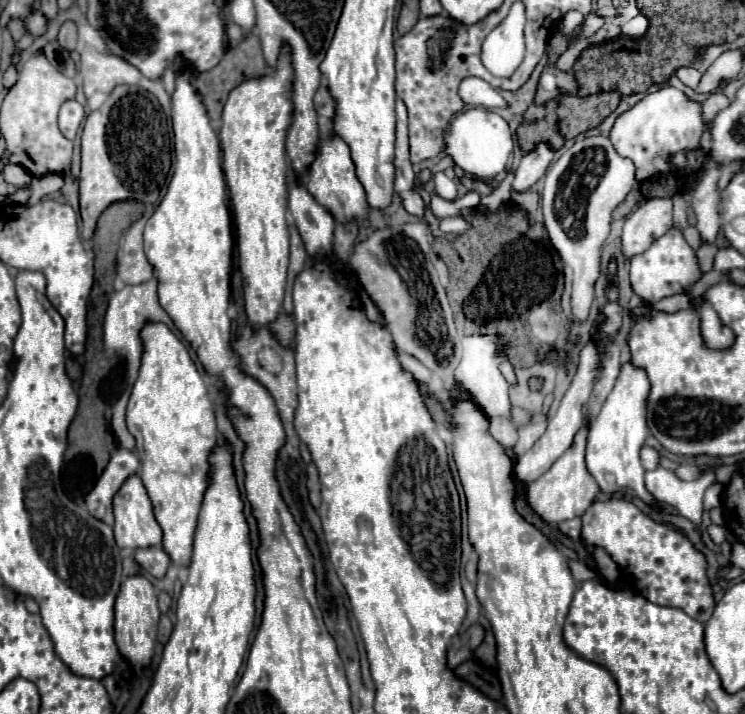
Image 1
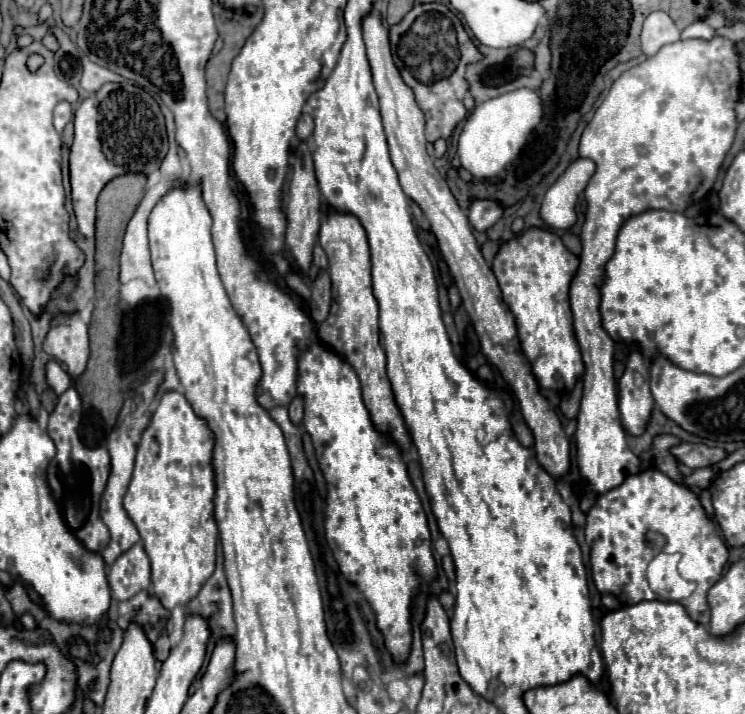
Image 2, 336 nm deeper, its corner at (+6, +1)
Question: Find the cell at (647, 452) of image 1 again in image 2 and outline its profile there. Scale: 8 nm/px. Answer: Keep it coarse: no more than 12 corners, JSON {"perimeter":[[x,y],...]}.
{"perimeter":[[680,444],[670,452],[688,468],[712,466],[726,452],[704,444]]}

